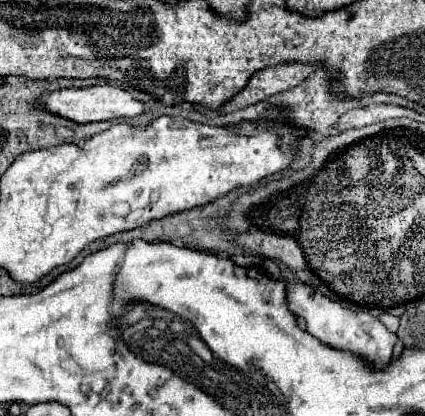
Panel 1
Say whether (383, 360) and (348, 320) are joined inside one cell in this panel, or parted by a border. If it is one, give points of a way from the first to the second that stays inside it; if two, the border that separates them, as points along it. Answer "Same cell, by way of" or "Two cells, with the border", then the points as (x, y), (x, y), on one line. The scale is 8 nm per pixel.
Same cell, by way of (349, 333)

